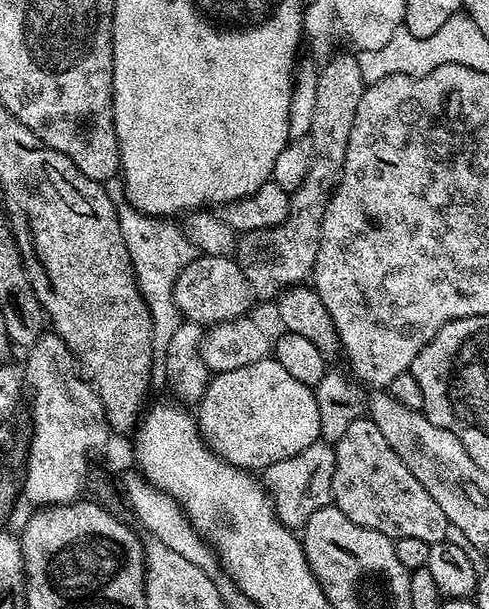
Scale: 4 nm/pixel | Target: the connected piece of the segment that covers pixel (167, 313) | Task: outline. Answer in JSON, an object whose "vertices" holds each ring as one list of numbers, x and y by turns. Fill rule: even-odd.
{"vertices":[[121,176,110,177,103,182,106,194,113,199,117,208,117,217,120,219,120,231,124,235,125,245,129,249,129,257,133,261,133,271,137,277,137,287,145,305,149,310,152,335,150,342,153,345,154,365,153,374,165,372,166,351,168,343,176,333,176,328,182,322,182,316,174,303,174,287,179,272,188,263,194,261,198,255,197,249,187,241,183,230,173,222,163,218,150,217,132,207,126,199]]}

